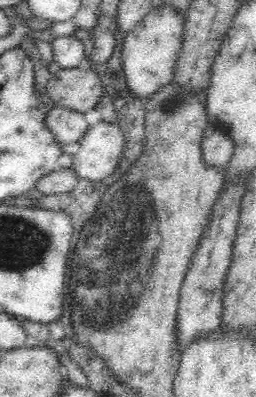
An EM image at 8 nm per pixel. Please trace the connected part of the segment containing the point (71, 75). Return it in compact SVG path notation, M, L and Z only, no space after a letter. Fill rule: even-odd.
M92 66L87 70L59 69L50 74L46 91L57 106L84 113L95 109L95 104L106 94L99 73Z

